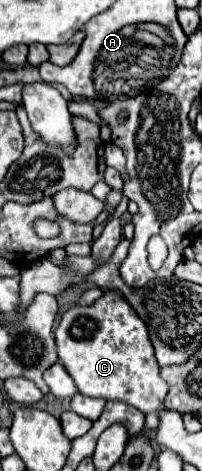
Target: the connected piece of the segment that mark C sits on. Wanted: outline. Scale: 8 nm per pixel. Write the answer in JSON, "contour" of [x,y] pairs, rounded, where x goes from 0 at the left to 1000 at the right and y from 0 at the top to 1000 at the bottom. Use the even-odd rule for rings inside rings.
{"contour":[[[525,618],[465,648],[406,652],[366,648],[317,669],[277,699],[277,732],[287,732],[287,766],[327,779],[347,800],[366,805],[386,830],[436,843],[505,843],[525,851],[614,851],[663,860],[703,877],[772,873],[822,843],[832,817],[792,800],[792,779],[762,762],[762,737],[733,715],[733,699],[713,682],[673,669],[653,648],[584,622]]]}

